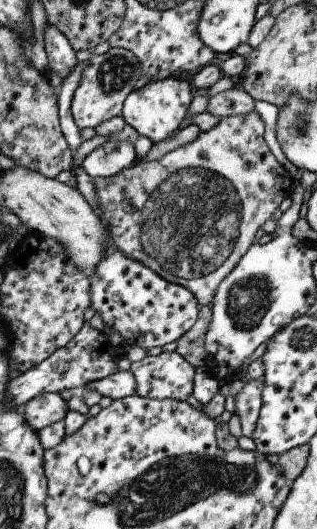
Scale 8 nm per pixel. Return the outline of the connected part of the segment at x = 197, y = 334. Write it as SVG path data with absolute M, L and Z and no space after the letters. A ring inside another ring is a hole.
M210 304L198 306L197 319L193 323L193 327L176 341L177 346L174 352L179 357L183 357L191 367L199 368L208 364L203 344L209 320Z

